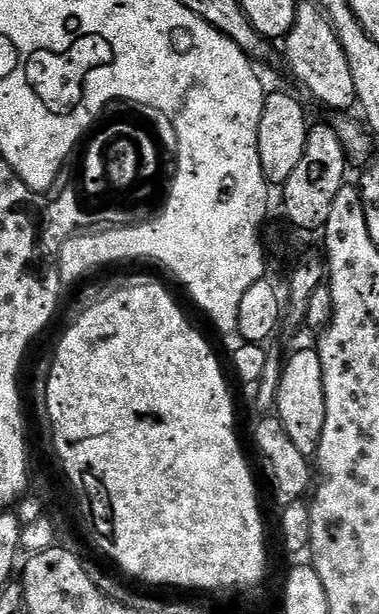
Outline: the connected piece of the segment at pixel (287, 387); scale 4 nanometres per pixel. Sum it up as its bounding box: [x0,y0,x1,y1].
[276,347,324,458]

